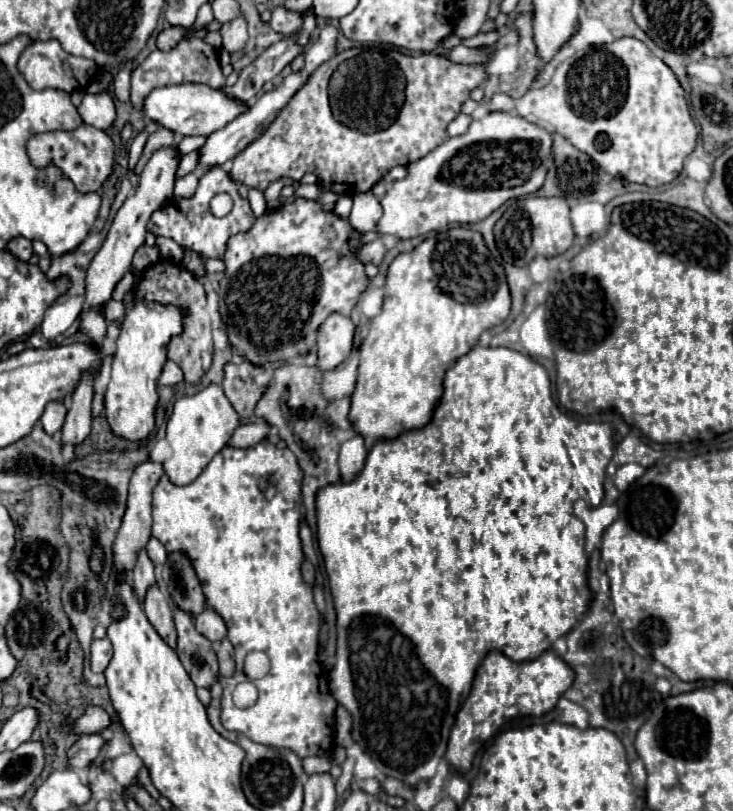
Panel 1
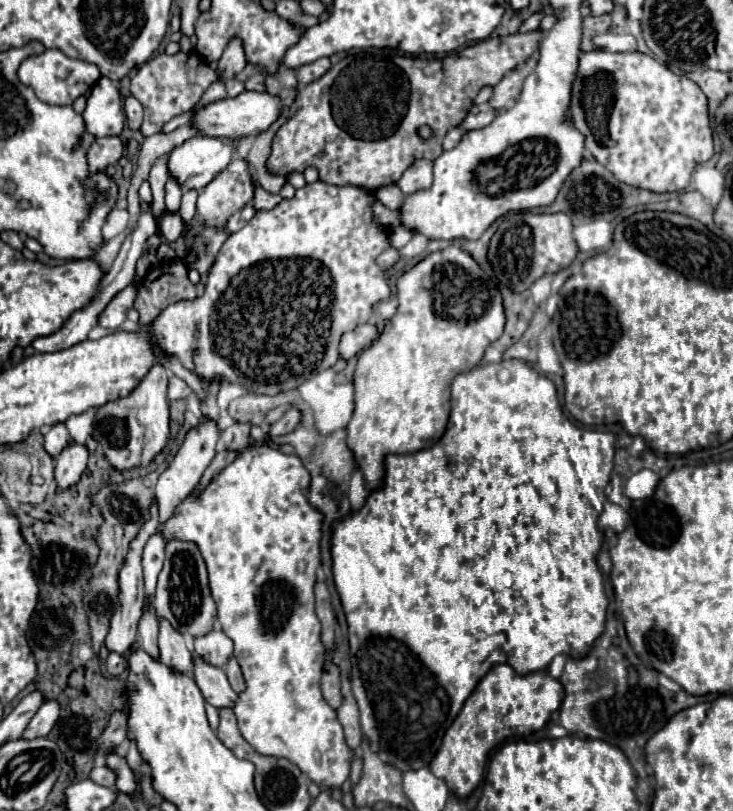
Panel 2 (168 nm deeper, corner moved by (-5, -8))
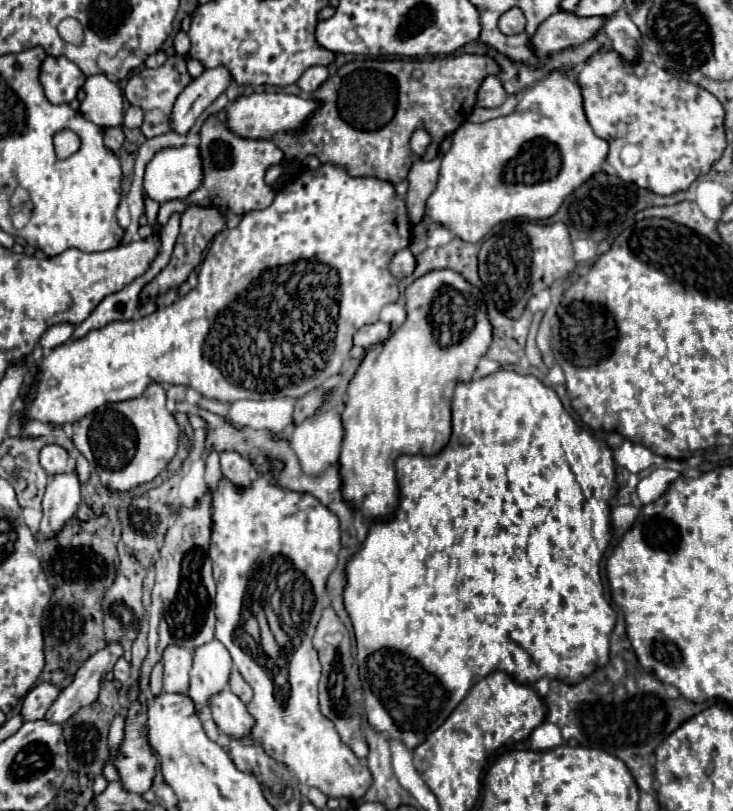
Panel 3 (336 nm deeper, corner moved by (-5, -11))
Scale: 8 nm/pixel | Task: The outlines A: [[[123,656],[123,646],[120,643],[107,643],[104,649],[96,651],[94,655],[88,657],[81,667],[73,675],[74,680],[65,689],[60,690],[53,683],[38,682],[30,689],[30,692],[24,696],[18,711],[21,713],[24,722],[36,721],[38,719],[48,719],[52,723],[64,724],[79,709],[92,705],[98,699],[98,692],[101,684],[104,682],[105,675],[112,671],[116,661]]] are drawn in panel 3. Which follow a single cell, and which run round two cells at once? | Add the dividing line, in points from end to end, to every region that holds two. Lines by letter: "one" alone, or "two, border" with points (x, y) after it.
A: two, border (60, 690), (51, 704), (43, 718)

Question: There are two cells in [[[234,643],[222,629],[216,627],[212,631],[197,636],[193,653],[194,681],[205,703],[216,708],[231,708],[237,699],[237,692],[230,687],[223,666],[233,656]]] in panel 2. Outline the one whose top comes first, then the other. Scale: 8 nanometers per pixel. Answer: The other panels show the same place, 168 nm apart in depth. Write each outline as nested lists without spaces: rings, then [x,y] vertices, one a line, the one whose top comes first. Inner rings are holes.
[[[216,627],[203,636],[196,637],[194,653],[210,664],[223,667],[233,656],[233,647],[231,638]]]
[[[193,653],[193,671],[194,681],[200,688],[205,703],[212,704],[218,709],[224,707],[233,709],[237,692],[230,687],[223,667],[210,664]]]

